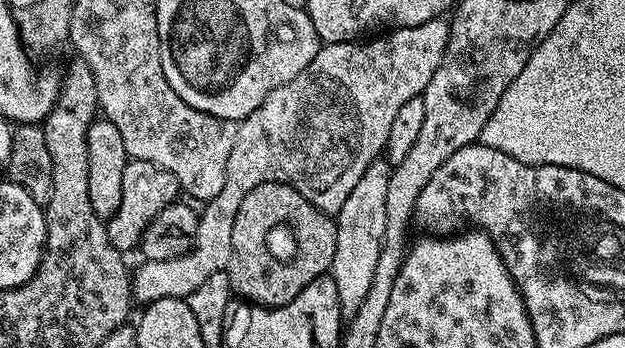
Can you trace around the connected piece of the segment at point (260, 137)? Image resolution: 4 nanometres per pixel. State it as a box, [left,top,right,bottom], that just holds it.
[131,17,449,303]

